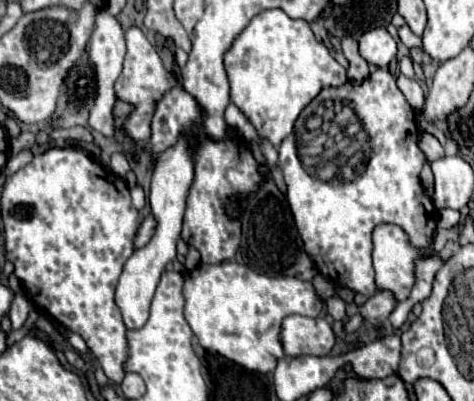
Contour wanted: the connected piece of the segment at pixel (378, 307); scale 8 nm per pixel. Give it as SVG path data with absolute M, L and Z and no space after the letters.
M379 291L359 311L365 321L381 325L385 319L389 319L389 315L393 313L395 307L397 307L395 295L391 295L391 291Z

